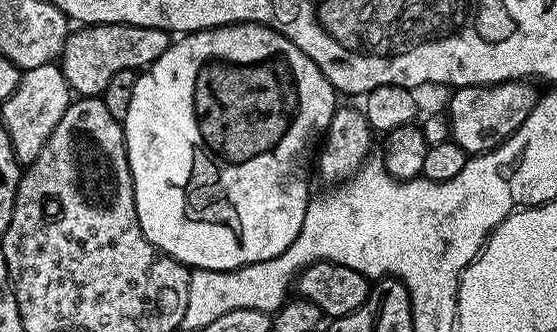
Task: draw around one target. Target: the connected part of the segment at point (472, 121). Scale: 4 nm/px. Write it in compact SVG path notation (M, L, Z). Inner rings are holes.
M528 81L500 82L494 86L458 86L449 98L449 133L451 141L459 144L470 156L485 154L504 144L531 116L539 97L536 85Z

